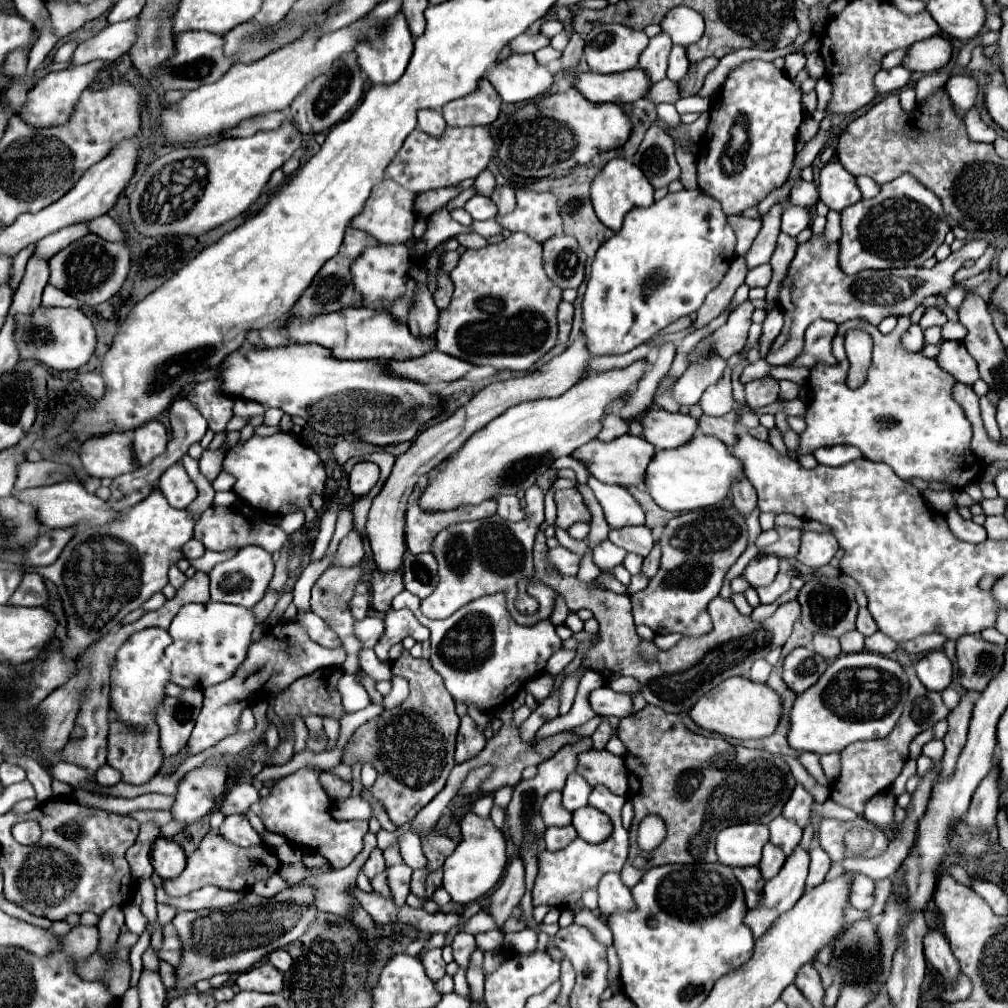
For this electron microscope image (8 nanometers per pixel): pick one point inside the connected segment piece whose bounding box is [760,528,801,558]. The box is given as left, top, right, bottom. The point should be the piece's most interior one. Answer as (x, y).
(788, 546)

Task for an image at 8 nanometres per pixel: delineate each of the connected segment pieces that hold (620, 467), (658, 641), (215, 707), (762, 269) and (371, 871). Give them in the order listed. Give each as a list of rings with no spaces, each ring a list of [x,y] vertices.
[[[619,436],[611,442],[601,442],[601,440],[591,440],[589,444],[585,444],[583,448],[577,448],[571,456],[581,460],[585,464],[585,468],[589,470],[591,476],[595,476],[601,482],[607,484],[619,484],[619,486],[631,486],[631,484],[641,484],[643,476],[645,476],[645,468],[651,460],[655,452],[655,446],[651,446],[649,442],[645,442],[639,436]]]
[[[657,634],[653,642],[655,642],[655,646],[657,646],[659,650],[669,650],[673,644],[679,642],[679,638],[681,638],[681,634],[665,634],[665,636]]]
[[[283,620],[269,628],[261,640],[253,642],[249,646],[249,654],[245,662],[237,668],[237,672],[211,688],[203,688],[203,708],[197,718],[197,724],[191,732],[191,738],[187,742],[189,750],[185,752],[185,758],[191,758],[215,744],[219,744],[223,738],[231,736],[237,732],[241,712],[249,708],[257,698],[277,698],[287,686],[291,686],[295,680],[315,672],[317,668],[331,668],[331,666],[341,666],[345,662],[345,650],[343,648],[323,648],[315,644],[307,630],[299,626],[297,620]]]
[[[763,264],[763,266],[753,268],[753,270],[747,272],[745,284],[751,286],[751,288],[753,288],[753,286],[767,286],[767,284],[771,282],[771,274],[773,274],[771,266],[769,266],[769,264]]]
[[[375,848],[369,856],[369,860],[363,866],[363,872],[367,874],[367,878],[373,878],[379,872],[385,872],[385,860],[383,860],[383,852],[381,848]]]

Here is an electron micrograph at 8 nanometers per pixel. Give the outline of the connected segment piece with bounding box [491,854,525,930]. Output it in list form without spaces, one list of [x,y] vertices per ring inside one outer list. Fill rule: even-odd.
[[[519,854],[509,858],[505,876],[499,884],[499,888],[491,896],[491,916],[495,918],[499,930],[503,930],[503,922],[511,916],[513,908],[519,904],[523,892],[525,892],[525,870]]]

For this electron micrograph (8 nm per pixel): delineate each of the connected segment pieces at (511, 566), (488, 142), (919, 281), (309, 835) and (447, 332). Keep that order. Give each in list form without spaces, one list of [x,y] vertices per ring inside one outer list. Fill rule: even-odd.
[[[531,486],[525,491],[525,520],[521,522],[509,522],[501,516],[477,520],[477,522],[463,522],[463,524],[451,524],[443,532],[439,532],[433,540],[431,552],[439,564],[439,584],[433,590],[431,596],[421,600],[421,612],[427,618],[447,618],[455,610],[459,610],[463,604],[495,592],[505,592],[507,596],[507,610],[519,624],[535,624],[539,620],[549,618],[553,610],[553,602],[557,598],[557,592],[543,584],[529,586],[529,596],[533,596],[539,602],[539,610],[531,616],[523,616],[515,610],[515,598],[517,598],[517,580],[527,578],[533,572],[533,540],[539,524],[545,520],[543,516],[543,492],[537,486]],[[475,536],[477,536],[477,552],[475,552]],[[509,550],[509,552],[507,552]]]
[[[489,126],[485,128],[447,128],[441,138],[433,138],[421,130],[411,132],[407,140],[403,142],[401,150],[393,158],[393,162],[387,168],[387,176],[405,186],[407,190],[419,194],[435,188],[445,188],[451,184],[459,184],[461,180],[479,176],[491,156],[495,152],[495,140],[489,132]]]
[[[823,236],[811,238],[797,248],[797,254],[787,270],[781,284],[779,306],[785,312],[785,326],[781,334],[771,344],[765,360],[771,366],[791,364],[803,348],[803,332],[815,320],[831,320],[835,324],[865,318],[869,324],[877,326],[887,316],[911,314],[921,300],[927,296],[937,296],[943,290],[953,288],[953,274],[963,266],[965,260],[977,260],[987,248],[983,238],[969,240],[961,250],[951,252],[947,260],[937,262],[931,270],[927,268],[893,268],[893,270],[863,270],[855,276],[845,276],[837,264],[839,244],[827,246]]]
[[[301,768],[295,774],[277,780],[271,788],[273,794],[255,802],[249,810],[263,820],[269,832],[283,834],[285,838],[289,838],[291,844],[315,848],[321,856],[325,856],[333,864],[333,868],[345,868],[361,852],[363,836],[369,830],[369,826],[367,820],[349,820],[349,822],[333,820],[329,814],[331,808],[329,796],[323,792],[317,778],[319,770]]]
[[[515,232],[499,244],[489,244],[481,250],[465,250],[457,268],[451,272],[451,280],[455,284],[455,292],[451,304],[441,310],[439,316],[439,352],[467,360],[475,366],[491,366],[495,370],[529,370],[557,344],[557,306],[563,290],[547,278],[541,264],[541,244],[531,240],[531,236]]]

